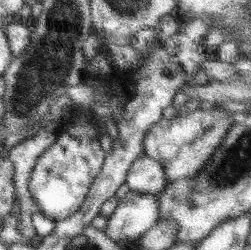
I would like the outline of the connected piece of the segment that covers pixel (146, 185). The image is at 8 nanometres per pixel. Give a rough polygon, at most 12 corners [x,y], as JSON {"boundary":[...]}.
{"boundary":[[142,155],[125,179],[130,192],[158,195],[165,169]]}

